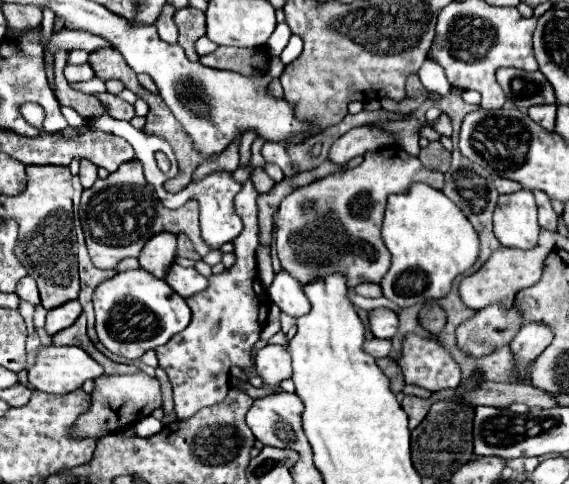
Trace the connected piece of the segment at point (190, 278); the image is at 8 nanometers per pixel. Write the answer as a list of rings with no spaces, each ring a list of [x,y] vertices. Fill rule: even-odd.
[[[172,264],[166,274],[166,282],[184,298],[190,298],[208,288],[208,280],[196,268],[184,268],[180,264]]]

